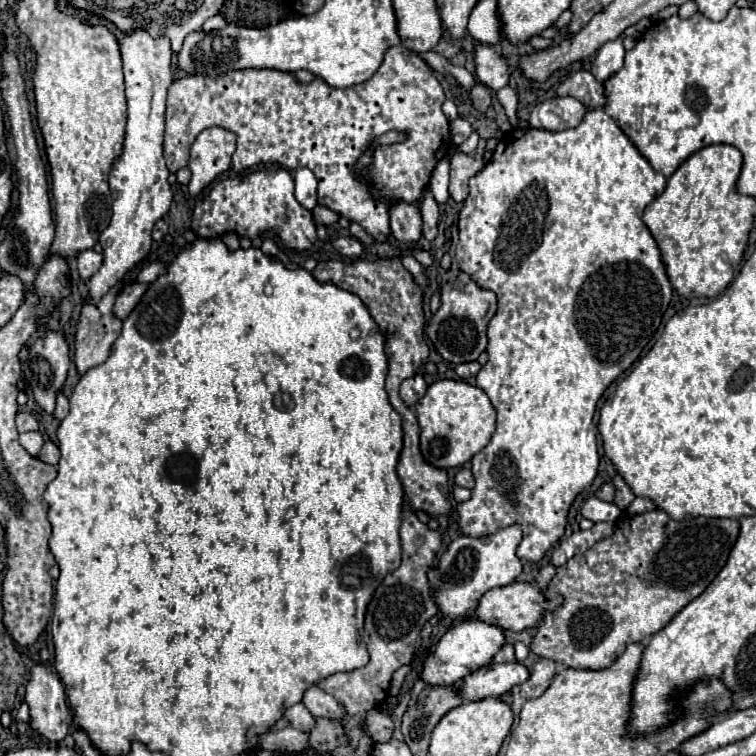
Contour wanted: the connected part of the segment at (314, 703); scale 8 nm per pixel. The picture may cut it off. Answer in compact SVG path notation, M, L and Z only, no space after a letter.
M310 686L304 696L302 696L302 704L310 710L312 716L322 716L322 718L344 718L346 712L344 708L326 692L322 692L318 686Z

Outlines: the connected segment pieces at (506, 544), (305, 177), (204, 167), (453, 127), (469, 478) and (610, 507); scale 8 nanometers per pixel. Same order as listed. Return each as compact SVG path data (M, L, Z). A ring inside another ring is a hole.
M512 524L510 528L502 528L490 536L456 538L442 554L440 566L428 572L430 586L434 590L434 602L438 604L438 608L446 616L454 620L462 620L468 610L474 612L484 592L496 586L512 584L522 572L522 560L516 554L520 540L522 540L522 528L518 524Z
M298 168L296 174L294 174L294 178L296 178L296 190L294 190L296 200L306 210L312 212L316 208L316 204L318 204L318 200L316 200L316 178L314 178L312 170Z
M206 128L198 134L190 150L188 168L192 180L188 184L190 194L198 196L216 176L232 164L232 154L236 152L236 136L226 128Z
M456 118L452 124L450 124L450 134L452 134L452 142L454 144L462 144L468 140L468 136L472 134L472 126L468 124L468 120L464 118Z
M465 467L459 469L455 475L454 482L456 485L467 488L469 490L471 490L475 485L471 470Z
M590 496L590 498L584 502L580 514L582 514L584 518L592 520L592 522L616 522L616 520L624 514L624 510L618 508L618 506L612 504L612 502L604 502L604 500L596 498L596 496Z

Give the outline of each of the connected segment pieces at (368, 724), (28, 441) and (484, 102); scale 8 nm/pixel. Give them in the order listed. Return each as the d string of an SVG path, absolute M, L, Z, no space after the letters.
M374 708L364 716L364 730L372 736L374 742L388 742L392 738L394 722L388 714Z
M24 432L20 434L20 444L30 456L38 456L40 448L44 446L44 438L40 432Z
M477 82L472 90L470 90L470 100L474 102L474 106L476 106L480 112L486 112L486 108L490 106L492 94L488 94L488 88L486 88L485 85Z

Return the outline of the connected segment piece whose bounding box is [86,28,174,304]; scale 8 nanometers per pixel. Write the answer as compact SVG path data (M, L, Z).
M134 28L132 32L124 34L120 40L120 52L124 60L124 76L126 76L126 98L128 98L128 122L126 122L126 138L122 146L122 154L114 160L112 170L110 170L110 190L112 190L112 220L108 228L100 236L100 246L102 246L102 268L90 278L88 282L88 294L90 300L86 304L98 304L102 296L118 284L130 268L134 268L140 260L146 258L152 246L152 228L154 224L168 212L170 202L172 202L172 190L168 184L168 168L162 156L162 138L164 138L164 110L166 110L166 94L170 84L174 82L172 78L172 50L170 50L170 40L166 36L152 38L144 28Z

